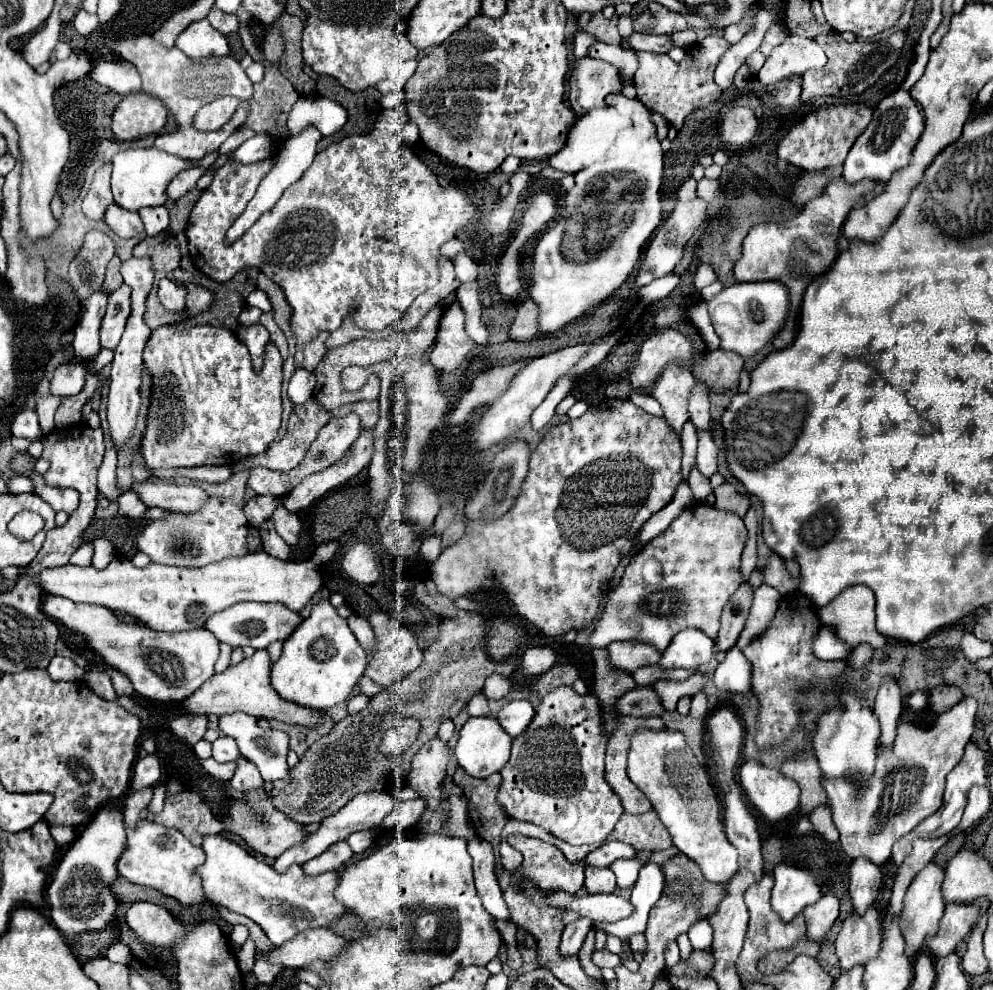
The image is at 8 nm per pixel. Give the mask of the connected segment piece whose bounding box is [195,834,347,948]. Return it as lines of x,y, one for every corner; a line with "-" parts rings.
219,834
203,836
201,848
207,854
207,862
199,866
195,874
203,882
207,902
251,918
277,948
307,928
329,926
335,918
347,912
347,908
333,898
339,872
307,876
301,866
291,866
287,872
279,874
267,862
249,854
243,846

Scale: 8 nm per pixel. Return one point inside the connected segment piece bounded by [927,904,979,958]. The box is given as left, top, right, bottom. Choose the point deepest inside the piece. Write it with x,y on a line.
958,920

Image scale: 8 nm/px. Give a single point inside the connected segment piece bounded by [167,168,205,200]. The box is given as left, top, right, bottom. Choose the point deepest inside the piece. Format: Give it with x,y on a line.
186,180

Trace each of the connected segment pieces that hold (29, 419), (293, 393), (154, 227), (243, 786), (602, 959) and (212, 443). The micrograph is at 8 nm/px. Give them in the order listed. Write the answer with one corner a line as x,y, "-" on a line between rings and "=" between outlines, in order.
33,410
19,412
11,424
11,432
13,432
13,436
21,436
21,438
29,438
29,440
41,440
37,414
=
301,368
289,380
287,394
293,400
293,404
303,404
305,400
309,400
313,396
313,388
315,388
315,374
=
157,206
157,208
141,208
139,212
143,224
145,224
145,232
149,236
155,236
159,232
165,232
169,228
169,214
165,210
165,206
=
239,756
235,774
233,774
233,778
231,778
231,786
233,786
235,790
241,790
241,792
255,790
255,788
261,788
261,786
263,786
263,778
261,778
259,770
255,768
255,764
251,764
247,758
=
599,950
599,952
595,952
595,954
593,954
593,962
595,962
599,968
613,968
613,970
621,964
619,956
613,954
613,952
609,952
609,950
=
181,318
153,330
151,340
143,350
143,364
153,380
151,404
147,412
147,428
141,440
141,456
151,468
193,468
205,464
229,466
245,460
251,454
261,454
269,448
281,426
281,384
283,358
275,342
267,344
265,366
261,374
253,372
247,346
239,342
229,328
211,324
195,324
181,330

